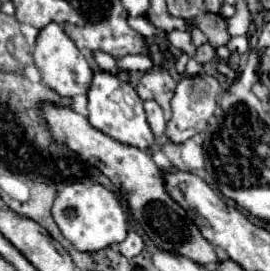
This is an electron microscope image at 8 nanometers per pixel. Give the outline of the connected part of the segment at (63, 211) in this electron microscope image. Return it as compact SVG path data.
M71 183L57 193L51 215L61 233L79 251L99 251L127 237L127 219L117 197L99 183Z

